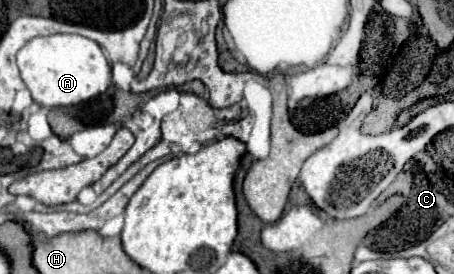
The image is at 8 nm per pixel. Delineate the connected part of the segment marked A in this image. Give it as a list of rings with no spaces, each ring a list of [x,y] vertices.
[[[82,35],[34,37],[18,51],[18,69],[32,99],[42,107],[78,105],[110,87],[110,65],[100,45]]]

